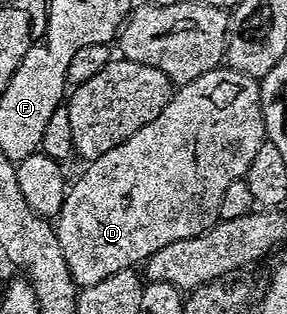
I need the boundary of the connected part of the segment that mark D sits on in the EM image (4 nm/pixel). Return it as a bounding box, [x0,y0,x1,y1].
[54,67,265,286]

